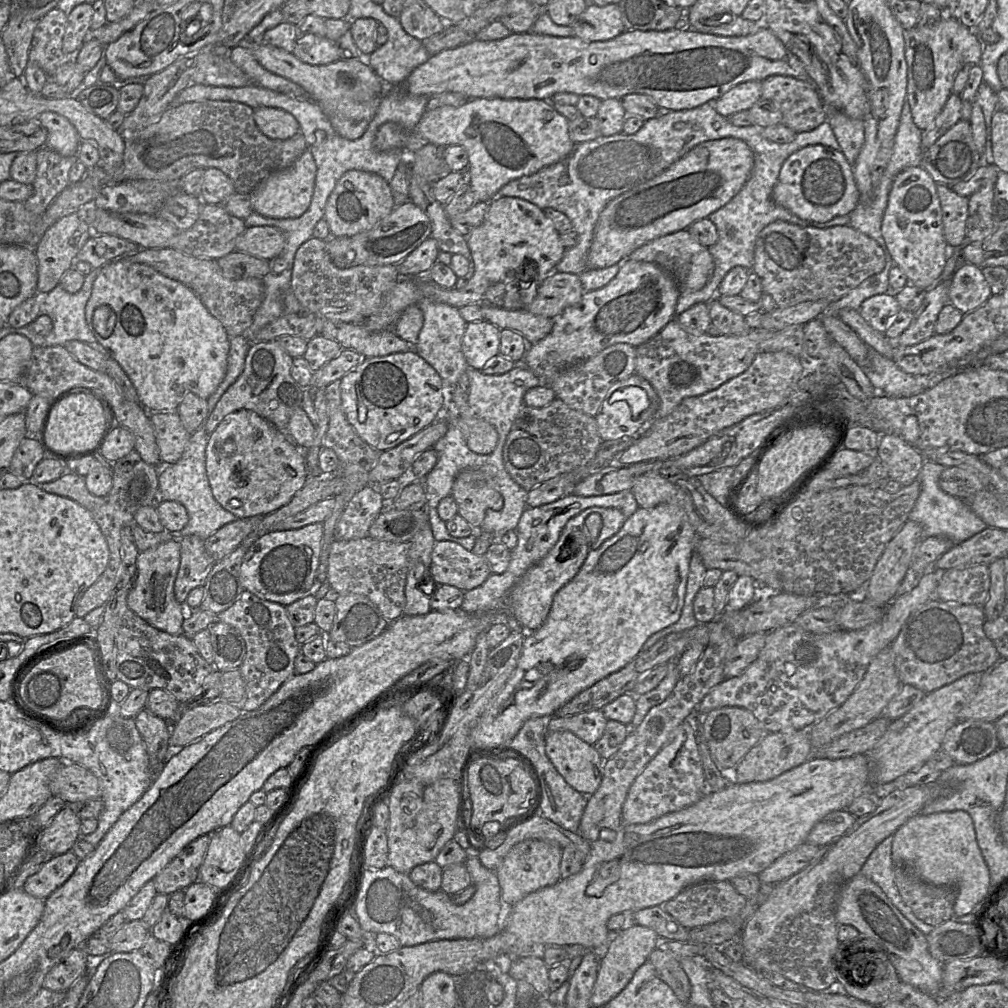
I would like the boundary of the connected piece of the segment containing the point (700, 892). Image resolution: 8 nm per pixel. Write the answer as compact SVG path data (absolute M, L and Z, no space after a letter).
M729 881L701 882L682 890L662 908L688 929L715 923L738 915L746 906L747 899L739 894Z

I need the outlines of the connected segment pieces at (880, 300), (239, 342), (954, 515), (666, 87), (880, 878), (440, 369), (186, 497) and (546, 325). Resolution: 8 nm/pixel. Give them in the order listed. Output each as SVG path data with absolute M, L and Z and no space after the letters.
M884 293L864 300L858 311L872 328L885 333L900 310L896 298Z
M243 335L230 340L225 376L215 392L207 399L209 413L213 411L221 397L242 373L249 347L250 343Z
M931 460L923 462L918 474L921 491L908 519L916 521L921 525L923 538L943 536L951 540L954 544L957 544L981 532L988 526L972 511L964 500L952 496L941 489L939 486L939 477L946 468L946 466Z
M761 26L760 29L746 36L720 36L709 33L701 33L694 29L680 29L678 27L657 31L640 31L640 30L625 30L617 37L607 41L585 41L579 37L554 37L549 35L539 35L533 32L511 34L506 38L494 41L474 41L459 46L457 48L445 49L436 55L431 55L430 58L422 65L415 68L408 77L399 85L387 86L402 89L404 93L414 96L432 97L445 92L458 92L465 95L468 99L475 98L500 98L500 99L538 99L550 101L557 93L572 93L578 96L590 95L601 101L615 98L621 99L629 94L641 94L649 96L658 105L662 111L676 111L692 109L699 105L714 101L724 95L734 86L747 81L763 81L765 78L772 75L792 76L800 80L811 81L807 70L801 60L794 55L783 42L766 26Z
M893 835L881 841L864 863L860 873L878 885L900 913L924 935L934 926L918 919L911 908L903 901L894 881L894 862L892 859Z
M422 298L417 305L424 314L424 325L416 343L416 352L438 372L443 381L444 412L439 418L446 419L454 412L453 388L458 385L461 375L469 368L462 352L462 338L467 322L454 306L430 298Z
M201 426L190 435L181 458L173 464L162 464L162 469L159 470L159 491L156 494L153 506L162 501L176 501L182 504L188 512L189 521L187 525L179 532L171 532L174 535L174 540L180 541L183 537L191 535L205 540L223 526L238 519L235 515L222 508L213 497L206 472L208 440L209 435L204 426Z
M482 303L484 320L499 329L511 329L520 333L528 345L545 338L552 330L554 319L530 313L525 309L507 310Z

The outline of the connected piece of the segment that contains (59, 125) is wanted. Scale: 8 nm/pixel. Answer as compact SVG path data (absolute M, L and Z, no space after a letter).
M42 112L38 117L39 121L47 130L45 146L62 156L74 156L82 140L76 128L64 116L55 112Z

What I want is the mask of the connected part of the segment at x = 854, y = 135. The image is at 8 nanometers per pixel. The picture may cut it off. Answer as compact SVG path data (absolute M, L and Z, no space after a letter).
M824 104L827 122L840 145L840 151L853 165L864 144L864 120L853 119L839 109Z

